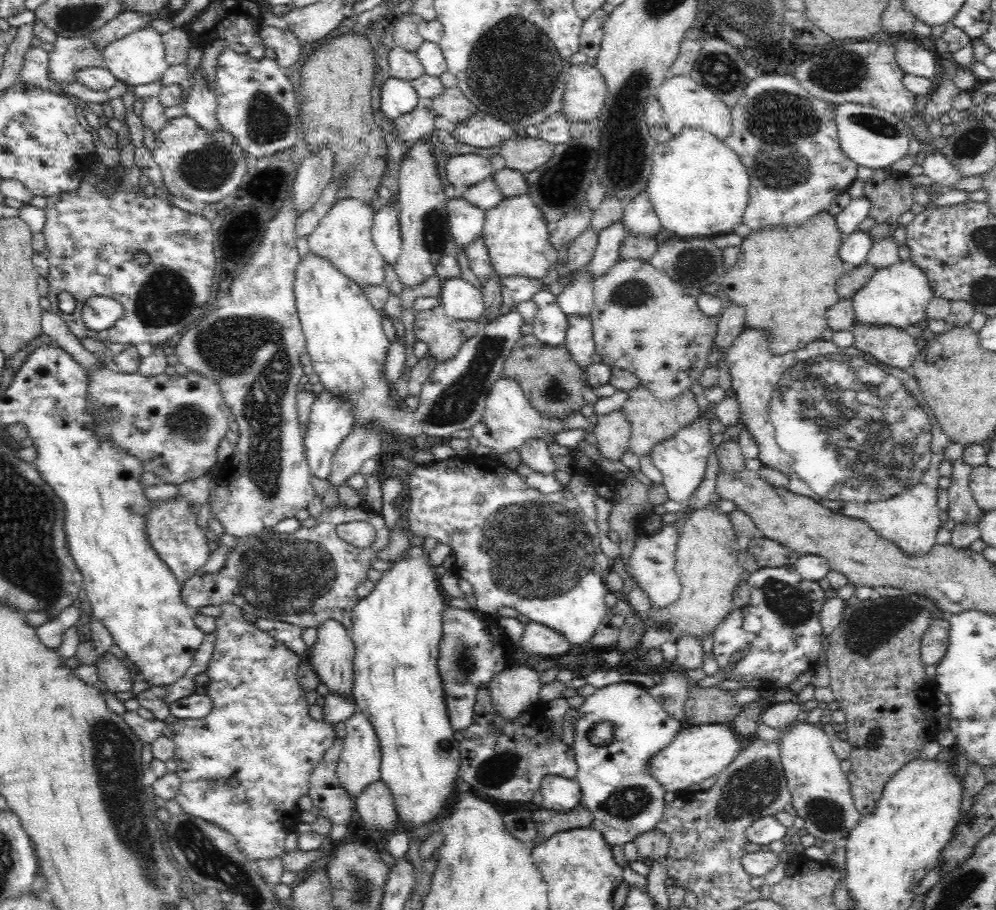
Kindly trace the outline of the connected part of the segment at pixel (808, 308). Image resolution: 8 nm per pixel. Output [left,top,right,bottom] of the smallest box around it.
[721,211,846,354]

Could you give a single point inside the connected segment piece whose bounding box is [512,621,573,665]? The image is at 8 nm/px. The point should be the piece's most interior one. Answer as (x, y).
(538, 640)

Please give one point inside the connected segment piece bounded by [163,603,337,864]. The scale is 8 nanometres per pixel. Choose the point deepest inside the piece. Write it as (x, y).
(259, 733)

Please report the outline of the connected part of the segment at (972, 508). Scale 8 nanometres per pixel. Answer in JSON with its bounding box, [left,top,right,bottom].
[947,458,980,525]

